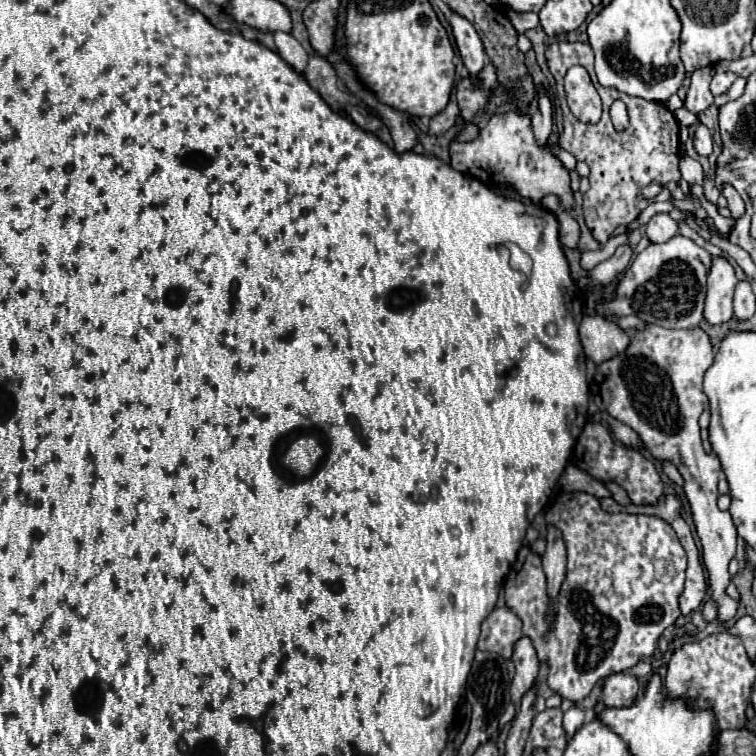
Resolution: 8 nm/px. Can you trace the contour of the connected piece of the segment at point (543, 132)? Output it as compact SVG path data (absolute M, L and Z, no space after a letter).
M539 87L537 93L539 93L537 95L539 97L539 109L531 117L531 121L533 121L533 131L537 137L537 143L545 145L549 139L549 133L551 133L551 99L549 99L549 93L545 87Z

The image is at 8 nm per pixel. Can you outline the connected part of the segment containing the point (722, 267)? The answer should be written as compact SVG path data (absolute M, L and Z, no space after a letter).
M723 255L713 257L707 283L705 319L709 323L723 323L733 317L733 291L737 285L735 269Z

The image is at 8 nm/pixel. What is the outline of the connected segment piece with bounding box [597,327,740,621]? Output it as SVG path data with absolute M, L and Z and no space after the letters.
M651 327L651 329L639 331L631 339L631 345L627 347L625 353L601 363L597 371L601 375L605 375L605 381L601 383L603 409L617 421L633 427L639 433L639 437L643 439L645 449L655 459L669 459L683 475L685 493L687 493L687 499L689 499L689 505L693 511L697 535L703 545L703 563L709 571L711 593L713 593L713 599L719 603L719 619L725 621L725 619L735 617L740 604L739 601L725 593L725 589L729 585L727 567L729 567L731 557L735 557L737 531L735 531L731 515L727 511L719 511L719 507L717 507L717 479L721 473L721 463L717 457L709 457L703 451L701 437L699 437L699 425L697 425L699 415L707 407L707 395L703 393L703 375L705 375L707 367L711 367L711 363L713 363L713 347L711 347L709 335L701 327L695 327L695 329L665 329L665 327L655 329L655 327Z

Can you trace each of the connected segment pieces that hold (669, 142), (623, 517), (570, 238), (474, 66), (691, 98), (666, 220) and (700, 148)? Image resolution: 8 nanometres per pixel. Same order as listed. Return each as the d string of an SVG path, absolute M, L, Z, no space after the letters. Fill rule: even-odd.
M553 41L547 47L547 63L557 79L559 85L559 101L563 107L563 135L559 139L559 147L573 153L577 161L585 161L591 169L589 183L591 189L583 195L583 215L585 223L591 229L591 235L605 245L607 239L613 235L613 231L619 225L629 225L649 203L647 199L641 199L639 193L649 181L657 181L661 185L667 185L669 181L679 181L679 125L673 117L673 113L663 105L655 101L645 101L641 97L625 95L617 89L609 89L599 85L595 71L593 71L593 51L589 43L569 43L569 41ZM581 65L589 71L593 85L597 87L601 99L603 99L603 117L597 125L579 123L577 117L567 109L565 93L563 93L563 77L569 67ZM615 99L623 99L629 109L629 121L631 125L625 131L615 131L609 119L609 107Z
M565 493L559 495L545 513L545 523L561 529L567 547L567 577L561 585L559 599L555 603L557 619L549 631L545 619L547 591L545 575L541 569L541 557L521 547L517 561L505 579L505 605L523 623L523 633L535 643L539 661L547 661L549 677L547 685L569 701L583 701L595 683L611 673L633 667L639 659L651 657L657 649L657 639L667 625L673 625L681 615L679 595L683 591L687 557L671 529L671 525L655 515L631 515L631 513L607 513L601 509L599 499L589 493Z
M559 211L557 213L557 221L559 221L559 241L565 247L575 249L577 241L579 241L579 225L577 221L567 213L567 211Z
M451 13L449 23L453 27L453 37L455 37L459 55L463 59L465 67L469 69L471 77L477 79L477 73L483 69L483 65L487 61L487 57L483 53L483 43L479 39L473 23L467 21L465 17L461 17L459 13Z
M703 67L691 75L691 85L687 89L687 97L683 101L683 107L691 113L701 113L713 103L713 95L709 91L709 83L713 77L711 67Z
M657 213L647 223L647 237L651 243L665 243L675 233L679 233L679 223L669 217L669 213Z
M697 125L695 129L695 135L693 135L693 145L695 145L695 151L699 155L711 155L713 151L713 139L711 139L711 133L705 125Z

